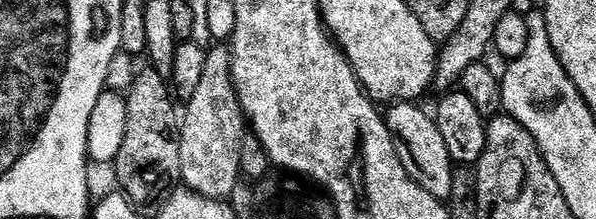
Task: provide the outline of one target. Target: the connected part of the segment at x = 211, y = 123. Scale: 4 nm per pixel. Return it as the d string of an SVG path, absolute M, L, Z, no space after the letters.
M217 44L207 50L205 73L201 76L201 85L197 92L186 99L187 111L181 114L181 129L179 143L181 144L181 172L179 173L182 185L194 194L206 198L220 200L230 199L235 193L239 180L241 181L241 146L245 135L245 119L243 109L239 106L239 97L231 79L231 49L223 44Z

